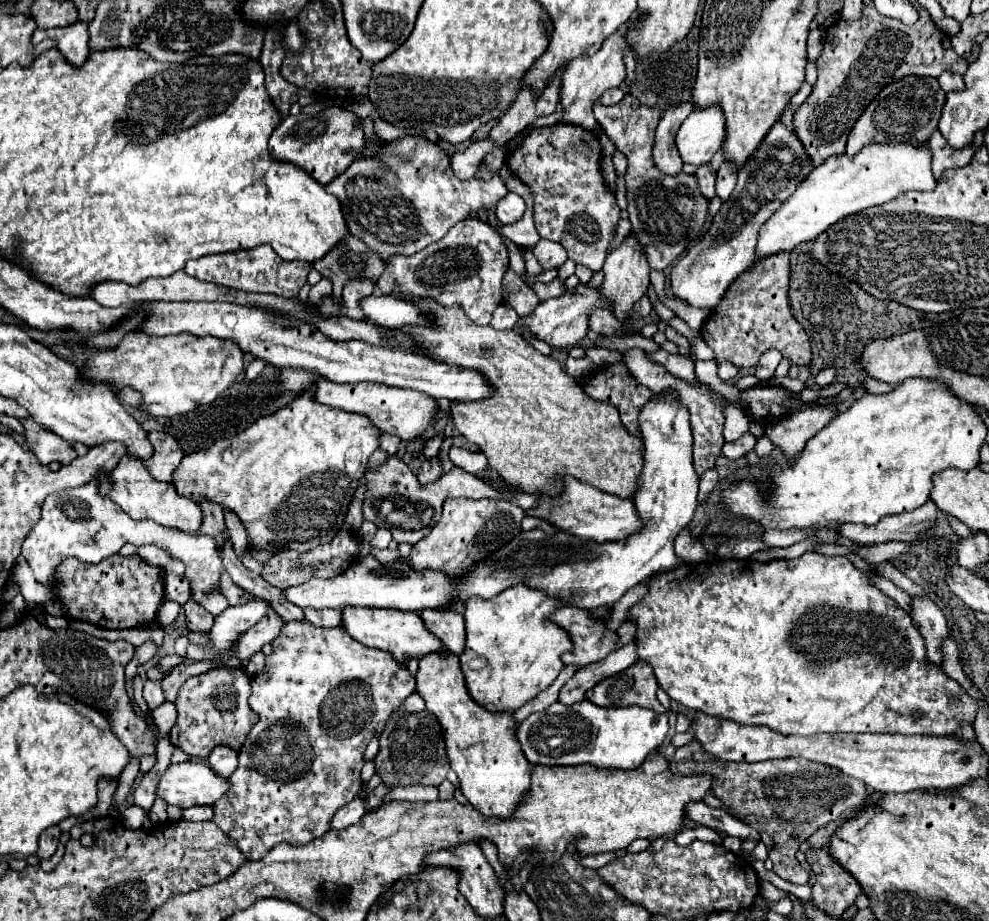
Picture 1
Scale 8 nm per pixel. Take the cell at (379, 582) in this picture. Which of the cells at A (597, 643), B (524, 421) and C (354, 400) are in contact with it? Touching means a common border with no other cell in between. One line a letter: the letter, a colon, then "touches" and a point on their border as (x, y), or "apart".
A: touches (577, 606)
B: touches (642, 468)
C: apart

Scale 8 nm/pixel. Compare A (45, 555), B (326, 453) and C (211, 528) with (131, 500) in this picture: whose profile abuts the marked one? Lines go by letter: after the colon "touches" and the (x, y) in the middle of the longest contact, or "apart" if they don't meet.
A: touches (142, 518)
B: touches (183, 494)
C: touches (203, 517)

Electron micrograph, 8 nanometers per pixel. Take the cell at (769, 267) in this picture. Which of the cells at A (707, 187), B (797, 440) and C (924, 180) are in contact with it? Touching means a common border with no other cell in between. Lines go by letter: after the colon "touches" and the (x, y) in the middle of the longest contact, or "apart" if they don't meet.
A: apart
B: apart
C: touches (767, 257)

